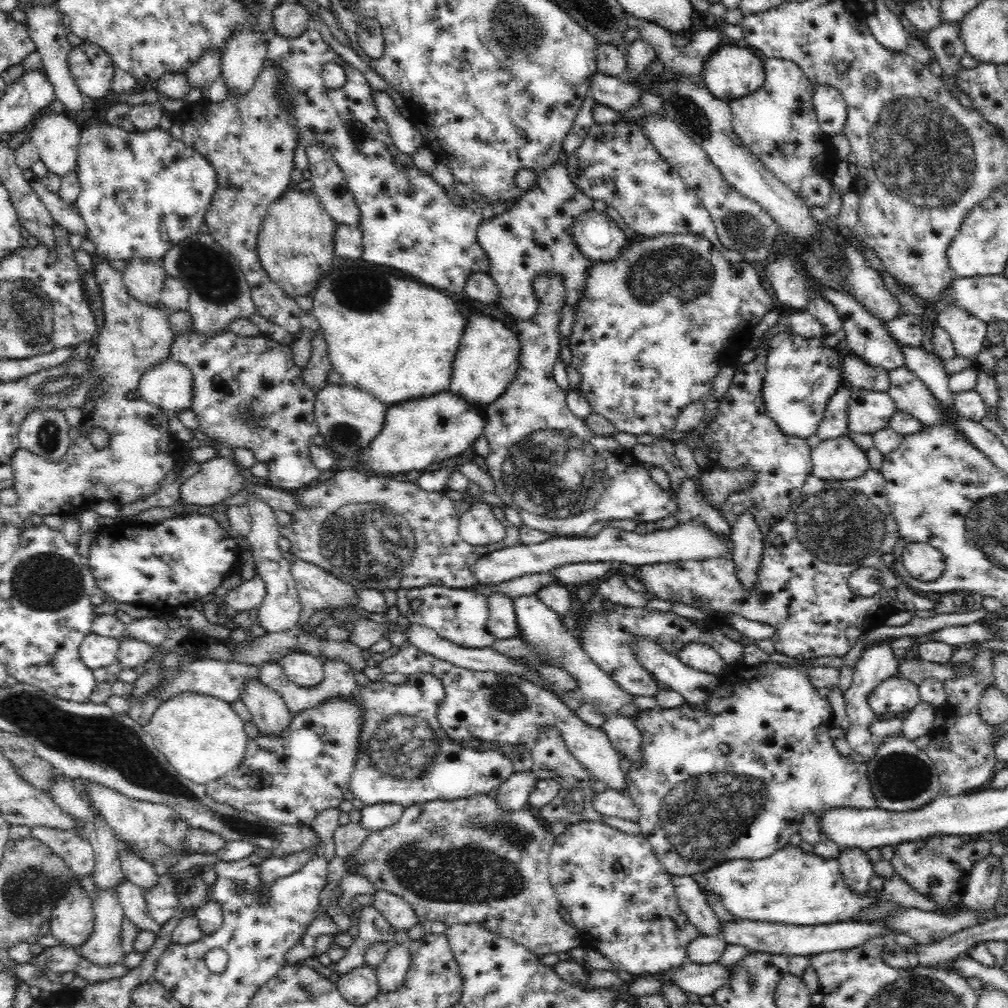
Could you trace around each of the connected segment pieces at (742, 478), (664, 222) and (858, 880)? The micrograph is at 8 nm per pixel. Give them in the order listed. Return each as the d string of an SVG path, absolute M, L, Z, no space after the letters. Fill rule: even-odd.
M712 469L702 471L697 485L702 486L700 493L709 505L722 507L730 492L748 488L754 482L754 478L756 478L756 473L750 469L740 469L739 471Z
M625 123L592 125L582 144L568 156L567 171L578 189L592 201L602 200L607 207L616 209L637 234L702 234L730 263L743 261L738 252L720 243L713 221L698 196L655 150L640 127Z
M854 847L840 848L836 862L838 863L844 882L856 894L868 892L870 878L875 876L873 863L867 850Z

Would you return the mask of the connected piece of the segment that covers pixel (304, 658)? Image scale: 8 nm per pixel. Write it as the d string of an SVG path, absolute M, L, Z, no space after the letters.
M303 651L286 654L280 660L280 666L284 669L288 681L304 689L320 684L326 668L326 665L318 662L318 658Z

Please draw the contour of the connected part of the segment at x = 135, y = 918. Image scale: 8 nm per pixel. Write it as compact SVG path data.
M124 876L124 878L116 884L114 891L116 891L118 903L122 906L125 916L136 924L140 931L151 930L158 936L160 925L152 921L152 917L148 915L143 888L136 886L127 876Z

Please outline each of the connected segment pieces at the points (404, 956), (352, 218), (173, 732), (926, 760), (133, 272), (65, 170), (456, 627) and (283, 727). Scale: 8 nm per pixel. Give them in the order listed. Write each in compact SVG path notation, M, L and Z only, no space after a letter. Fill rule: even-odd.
M406 944L390 945L384 960L375 968L378 992L396 992L406 978L408 966L410 966L410 953Z
M318 143L308 145L306 154L312 176L308 186L320 200L320 205L337 225L360 228L360 208L334 157Z
M184 692L184 694L172 696L168 702L164 702L154 712L147 732L152 736L155 748L166 757L166 760L180 776L203 785L236 768L244 760L247 743L250 740L249 730L247 730L244 720L236 715L230 703L220 698L195 694L194 692Z
M888 736L886 742L875 749L867 764L868 778L878 807L889 812L916 812L940 796L938 769L932 759L902 736Z
M137 257L127 262L126 268L120 273L128 292L138 299L138 302L143 302L148 306L157 306L164 281L168 277L162 260L154 261Z
M65 113L40 114L32 122L32 139L36 145L40 161L48 172L64 178L75 170L78 156L80 128L72 117Z
M434 585L413 589L399 588L397 595L399 614L405 614L411 624L429 628L452 644L466 648L484 648L495 640L486 628L490 617L490 603L484 595L476 594L470 589L451 589ZM414 600L420 601L416 608L411 606Z
M258 678L249 679L241 688L239 700L252 715L252 727L257 727L262 735L281 736L288 729L292 716L284 700Z

